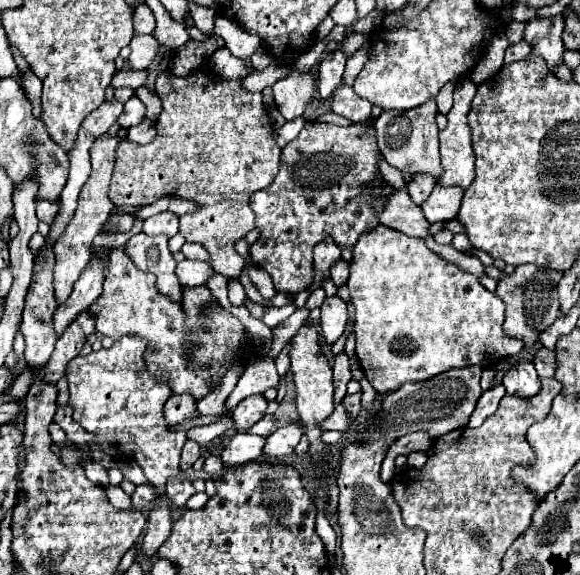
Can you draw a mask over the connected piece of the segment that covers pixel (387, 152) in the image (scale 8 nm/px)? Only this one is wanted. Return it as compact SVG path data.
M431 98L423 106L417 106L413 110L407 110L397 120L397 112L383 112L377 122L377 144L383 154L383 158L395 166L401 172L407 174L431 174L433 178L439 178L439 128L437 128L437 102Z

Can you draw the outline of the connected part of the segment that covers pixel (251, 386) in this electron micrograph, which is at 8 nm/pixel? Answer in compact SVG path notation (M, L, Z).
M253 356L245 366L235 390L227 398L228 415L231 416L235 407L243 398L253 394L263 394L267 388L279 388L279 374L275 374L273 358L269 356Z

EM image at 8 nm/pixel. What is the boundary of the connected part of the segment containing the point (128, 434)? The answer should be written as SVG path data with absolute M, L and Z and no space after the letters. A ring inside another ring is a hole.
M135 336L121 338L111 348L101 348L87 356L75 356L67 364L69 380L69 404L73 418L87 432L93 432L95 442L103 452L121 460L125 452L143 468L147 480L159 494L165 490L165 482L179 474L181 448L187 440L185 432L169 432L169 424L163 418L163 404L171 396L165 382L157 382L145 370L143 352L147 344Z

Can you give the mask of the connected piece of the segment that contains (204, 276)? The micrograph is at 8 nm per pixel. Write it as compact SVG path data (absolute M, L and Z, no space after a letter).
M183 260L177 262L175 274L183 286L203 286L215 272L207 262L195 262L195 260Z

